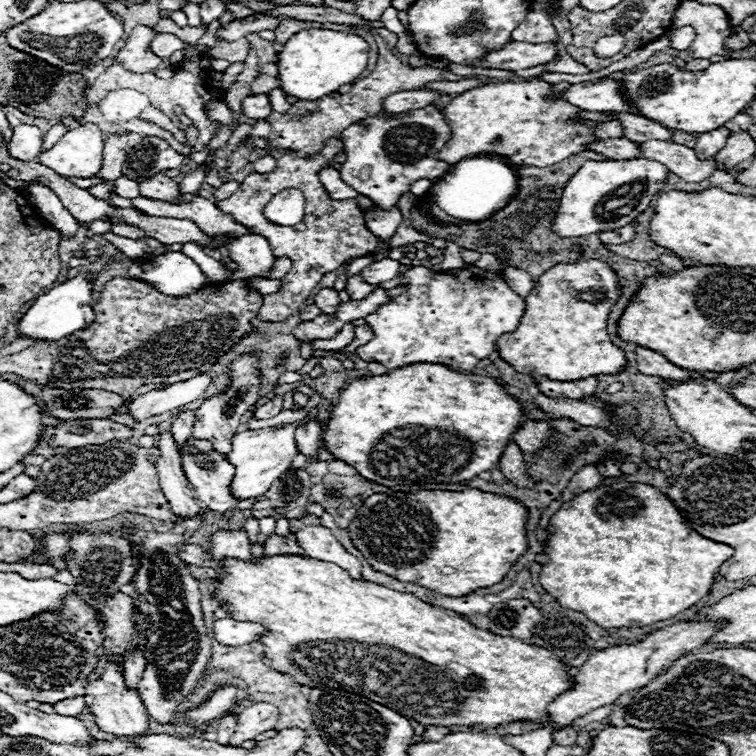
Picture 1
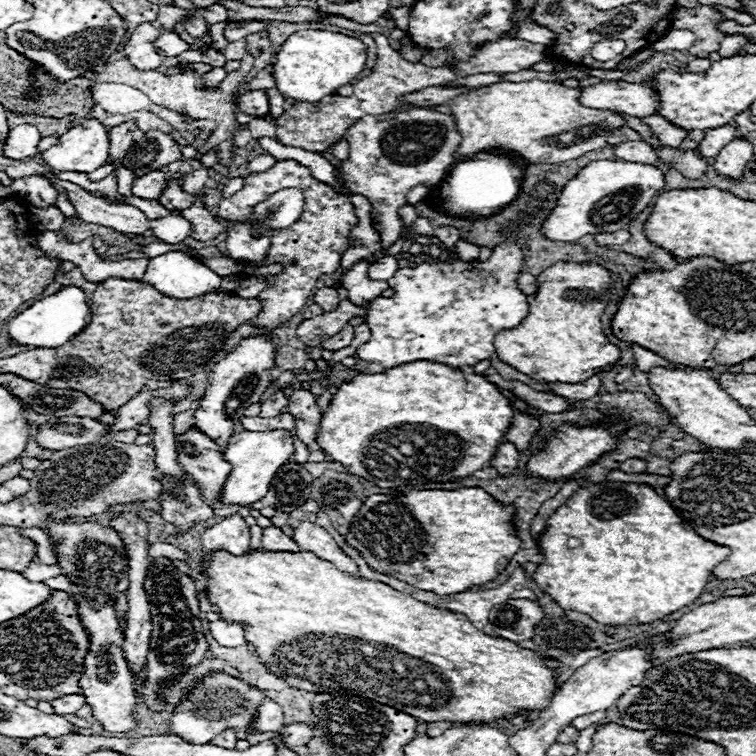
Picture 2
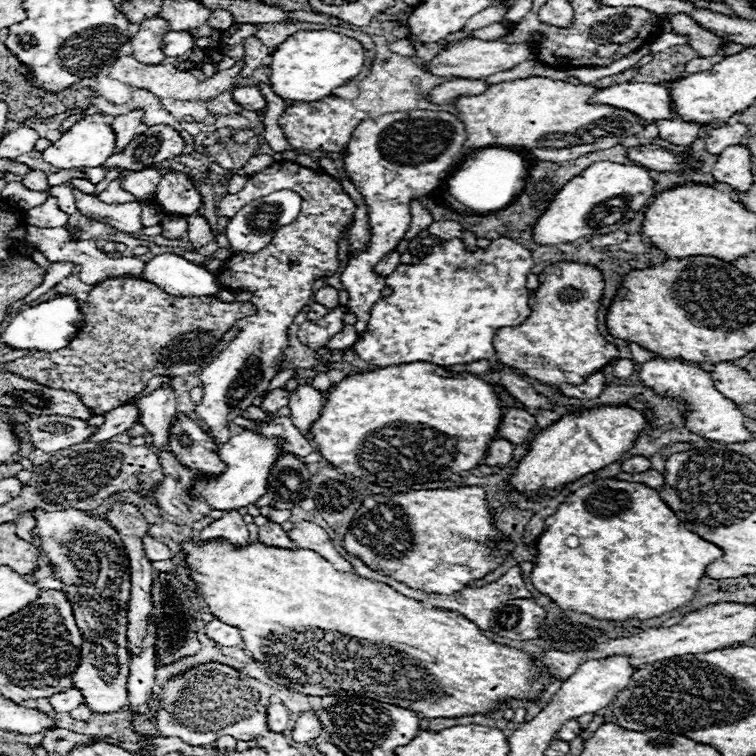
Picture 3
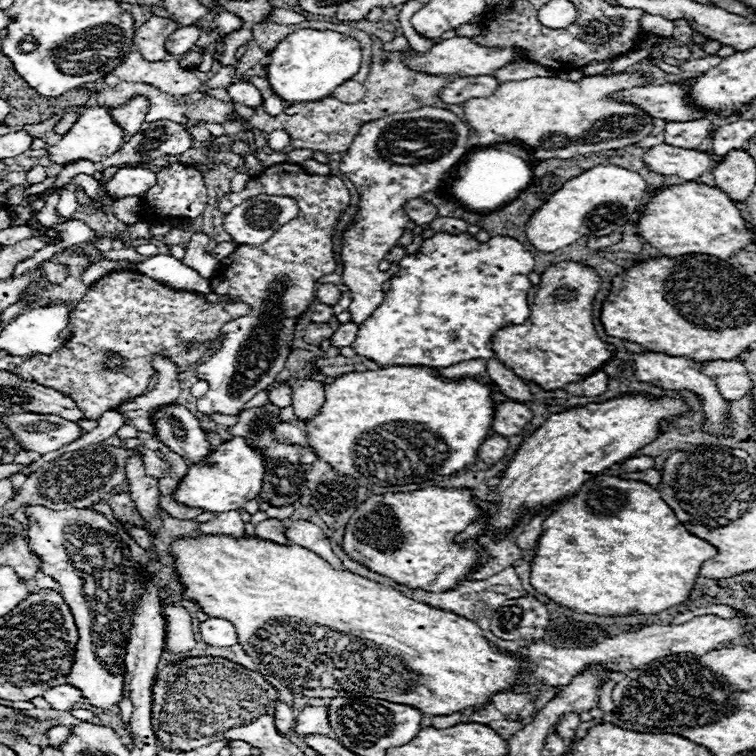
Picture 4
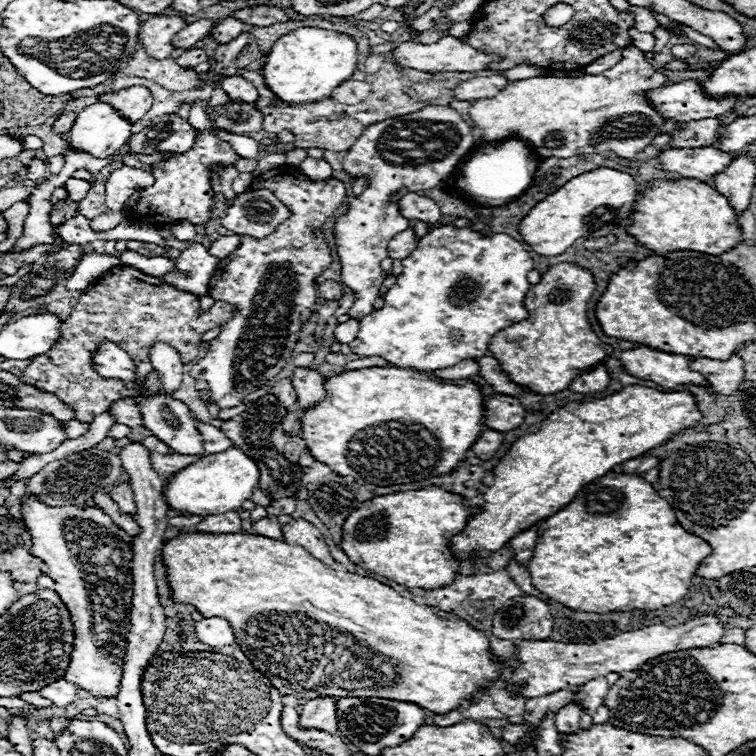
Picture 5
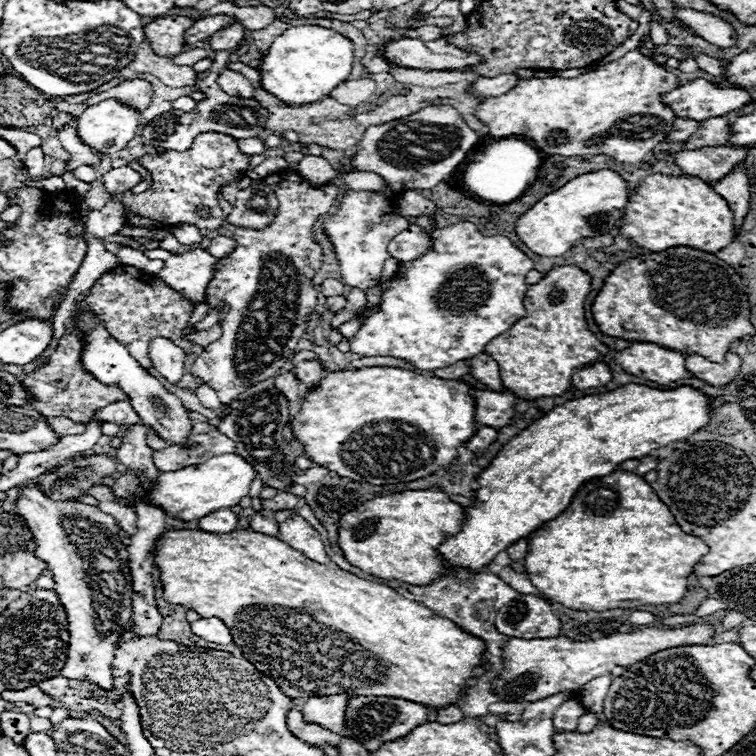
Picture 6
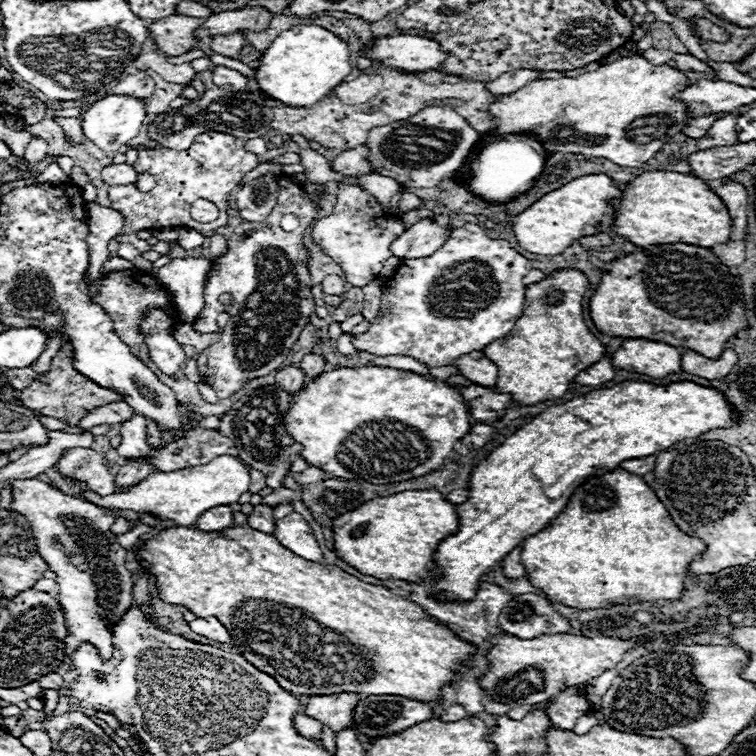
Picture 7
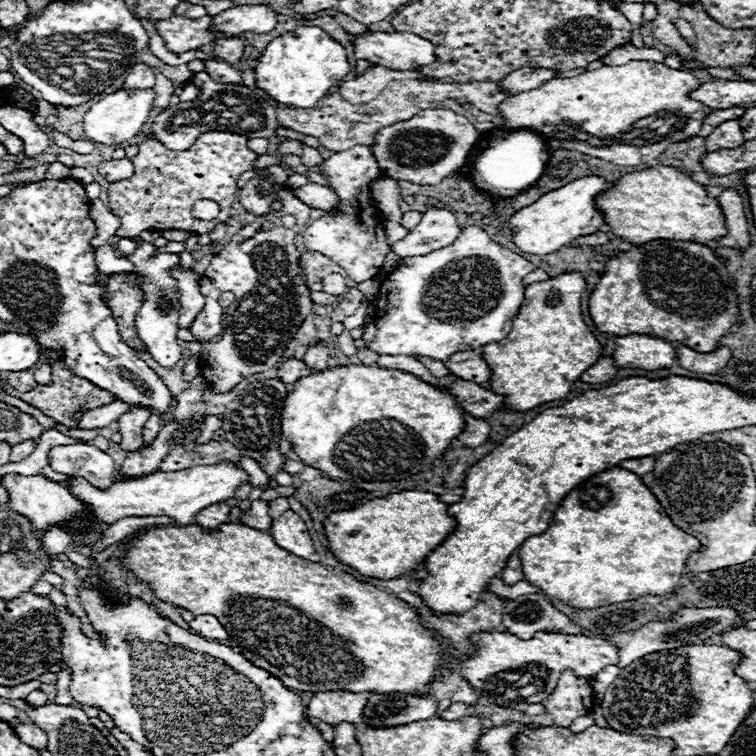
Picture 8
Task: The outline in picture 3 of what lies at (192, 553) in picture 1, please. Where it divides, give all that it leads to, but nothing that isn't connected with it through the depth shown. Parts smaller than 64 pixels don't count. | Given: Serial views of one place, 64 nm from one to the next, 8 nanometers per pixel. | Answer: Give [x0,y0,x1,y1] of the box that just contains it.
[142,534,172,560]

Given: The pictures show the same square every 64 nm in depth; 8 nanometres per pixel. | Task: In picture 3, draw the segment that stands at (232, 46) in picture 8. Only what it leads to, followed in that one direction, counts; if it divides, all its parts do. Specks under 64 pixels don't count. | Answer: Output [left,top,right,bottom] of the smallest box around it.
[208,10,236,30]

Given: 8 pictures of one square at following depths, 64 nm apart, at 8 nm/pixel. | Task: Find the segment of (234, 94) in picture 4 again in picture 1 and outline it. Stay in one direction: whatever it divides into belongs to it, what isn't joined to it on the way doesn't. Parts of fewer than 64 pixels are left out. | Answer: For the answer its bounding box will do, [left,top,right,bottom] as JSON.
[242,94,272,120]

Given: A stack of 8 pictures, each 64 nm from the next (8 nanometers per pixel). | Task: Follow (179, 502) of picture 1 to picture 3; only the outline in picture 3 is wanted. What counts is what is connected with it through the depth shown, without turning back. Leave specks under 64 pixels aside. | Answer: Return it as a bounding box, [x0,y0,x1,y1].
[136,384,176,446]

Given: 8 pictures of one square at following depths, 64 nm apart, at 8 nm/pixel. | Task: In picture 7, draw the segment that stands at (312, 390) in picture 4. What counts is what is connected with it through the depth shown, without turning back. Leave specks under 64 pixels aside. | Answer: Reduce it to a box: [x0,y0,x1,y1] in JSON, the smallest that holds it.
[300,352,326,378]

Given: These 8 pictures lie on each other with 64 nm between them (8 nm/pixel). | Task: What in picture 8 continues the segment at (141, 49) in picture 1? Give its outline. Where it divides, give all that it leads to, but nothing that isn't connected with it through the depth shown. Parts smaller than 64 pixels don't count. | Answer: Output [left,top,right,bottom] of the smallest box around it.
[156,16,222,52]

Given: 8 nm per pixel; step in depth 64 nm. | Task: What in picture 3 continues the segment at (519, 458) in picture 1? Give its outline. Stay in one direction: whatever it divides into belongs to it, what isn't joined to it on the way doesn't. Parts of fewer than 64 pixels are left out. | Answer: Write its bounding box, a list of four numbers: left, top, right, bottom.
[484,438,512,466]

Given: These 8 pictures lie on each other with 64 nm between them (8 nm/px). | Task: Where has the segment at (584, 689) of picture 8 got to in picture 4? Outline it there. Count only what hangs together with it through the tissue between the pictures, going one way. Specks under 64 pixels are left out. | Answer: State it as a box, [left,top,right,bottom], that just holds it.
[556,712,580,740]

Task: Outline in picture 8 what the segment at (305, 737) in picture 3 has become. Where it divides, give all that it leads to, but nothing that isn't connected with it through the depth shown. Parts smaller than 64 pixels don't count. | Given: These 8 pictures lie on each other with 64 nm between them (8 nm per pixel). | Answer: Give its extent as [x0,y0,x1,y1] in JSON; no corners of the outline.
[306,690,372,726]

